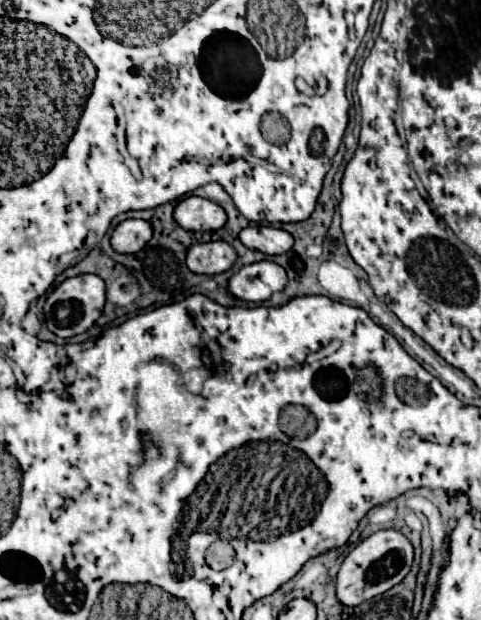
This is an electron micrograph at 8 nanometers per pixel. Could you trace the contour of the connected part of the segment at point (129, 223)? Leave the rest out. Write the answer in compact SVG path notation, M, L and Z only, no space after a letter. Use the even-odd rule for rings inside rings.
M125 220L111 234L111 246L119 254L139 252L151 240L151 224L147 220Z

